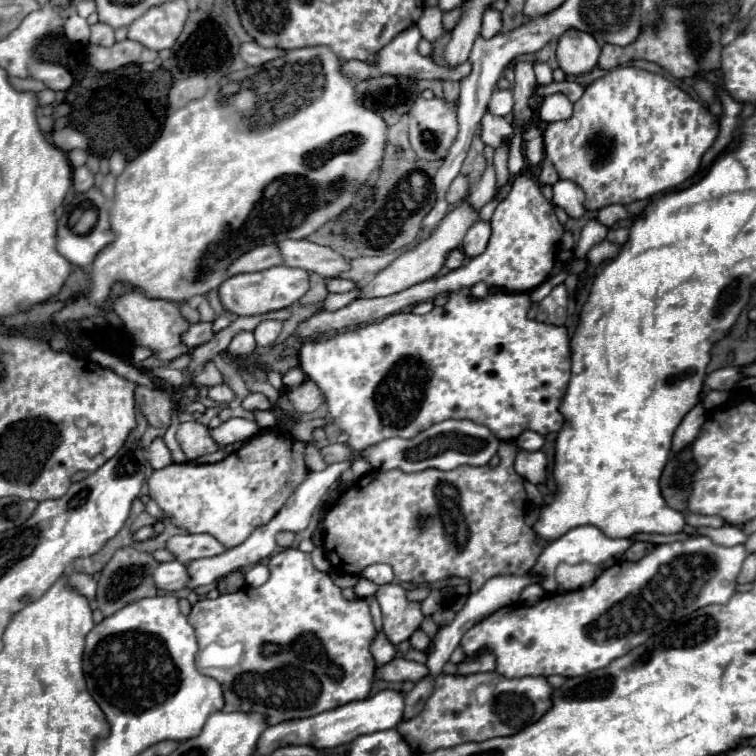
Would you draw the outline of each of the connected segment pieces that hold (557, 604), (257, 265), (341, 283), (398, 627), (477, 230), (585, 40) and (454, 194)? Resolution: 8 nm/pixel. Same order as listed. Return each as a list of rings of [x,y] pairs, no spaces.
[[[707,536],[675,540],[669,544],[657,544],[641,560],[621,560],[607,568],[591,586],[573,592],[549,594],[533,606],[513,604],[487,616],[471,630],[465,632],[461,646],[465,654],[475,654],[481,648],[495,652],[497,672],[505,678],[521,676],[583,676],[593,670],[609,666],[615,658],[631,652],[633,648],[647,642],[651,636],[661,634],[671,622],[703,608],[709,604],[727,604],[735,592],[741,564],[747,556],[745,544],[733,548],[717,546]]]
[[[275,244],[259,246],[259,248],[253,248],[251,252],[245,252],[243,256],[239,256],[239,260],[235,260],[231,264],[231,268],[227,270],[227,276],[235,276],[241,272],[259,272],[259,270],[267,270],[267,268],[273,268],[279,264],[283,264],[283,258]]]
[[[329,278],[327,280],[327,290],[333,294],[335,292],[349,292],[353,288],[355,288],[355,284],[351,280],[345,280],[345,278]]]
[[[393,582],[379,588],[375,598],[383,614],[383,632],[391,640],[391,644],[397,646],[403,640],[409,640],[423,620],[421,602],[407,600],[405,590]]]
[[[477,220],[477,224],[473,224],[469,228],[469,232],[465,234],[465,240],[463,240],[465,256],[469,256],[469,258],[479,256],[487,248],[489,238],[491,238],[491,224],[485,220]]]
[[[569,28],[557,44],[557,62],[559,68],[565,74],[579,76],[587,74],[597,66],[601,46],[595,42],[595,38],[587,32],[579,32],[575,28]]]
[[[459,174],[459,176],[451,182],[451,186],[449,186],[449,190],[447,190],[447,202],[449,202],[449,204],[457,204],[457,202],[463,200],[467,194],[469,194],[469,176]]]

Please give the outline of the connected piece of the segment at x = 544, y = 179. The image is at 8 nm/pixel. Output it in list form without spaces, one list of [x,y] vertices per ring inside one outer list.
[[[543,162],[541,164],[541,170],[537,174],[537,182],[539,184],[545,184],[545,186],[553,186],[557,180],[559,180],[559,176],[557,176],[553,164],[551,162]]]

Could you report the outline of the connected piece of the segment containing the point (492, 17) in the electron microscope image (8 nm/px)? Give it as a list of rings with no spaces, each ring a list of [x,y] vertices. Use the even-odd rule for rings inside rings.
[[[487,10],[487,12],[483,14],[483,20],[481,20],[481,36],[483,36],[483,38],[491,38],[491,36],[495,36],[499,30],[501,30],[501,12],[497,12],[497,10]]]

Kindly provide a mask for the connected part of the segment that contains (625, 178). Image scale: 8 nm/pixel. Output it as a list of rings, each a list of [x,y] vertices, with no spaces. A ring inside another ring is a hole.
[[[623,66],[609,70],[603,78],[587,86],[583,96],[575,102],[573,116],[569,120],[547,124],[543,132],[543,148],[547,160],[557,160],[559,176],[571,178],[583,188],[587,210],[599,210],[609,204],[625,206],[677,188],[695,174],[703,154],[717,136],[719,118],[679,86],[659,74]]]

